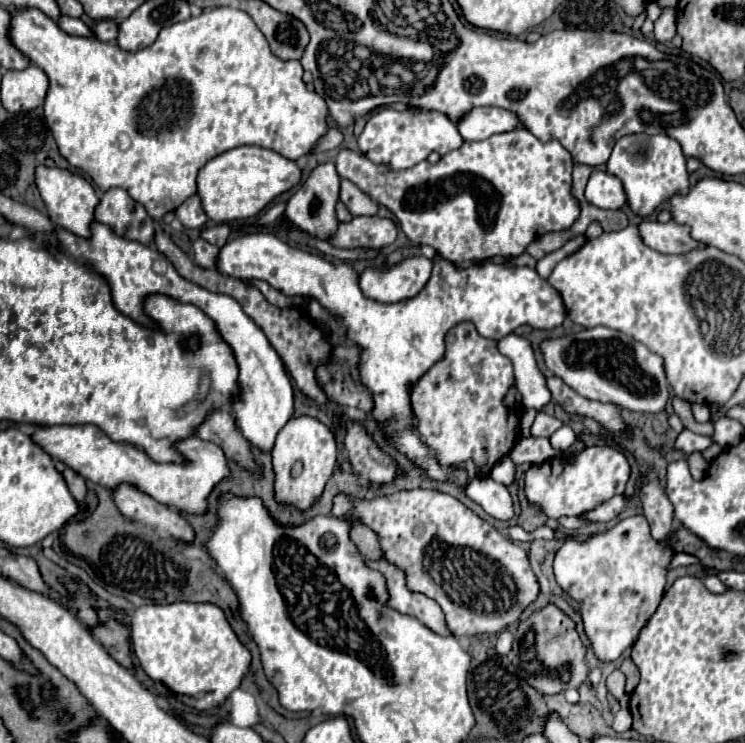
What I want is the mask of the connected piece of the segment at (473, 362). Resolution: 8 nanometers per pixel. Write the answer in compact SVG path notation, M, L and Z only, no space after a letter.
M463 321L459 325L455 325L445 339L447 347L445 347L445 359L443 363L437 363L435 367L431 367L431 371L427 371L417 387L413 389L411 401L415 407L415 415L419 419L419 435L423 439L423 443L431 449L431 453L437 457L439 465L447 467L447 465L461 465L469 459L473 459L473 463L483 469L485 473L491 471L491 467L503 457L507 455L513 445L519 439L519 417L521 417L521 409L507 409L503 407L503 395L507 393L507 389L513 385L513 363L501 355L495 347L493 339L485 339L475 331L475 325L469 321Z

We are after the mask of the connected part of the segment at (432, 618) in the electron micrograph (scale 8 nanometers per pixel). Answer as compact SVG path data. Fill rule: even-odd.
M385 557L377 561L365 561L365 565L383 573L387 581L387 593L389 593L387 607L419 619L425 627L429 627L431 631L439 635L451 635L451 629L445 621L445 613L439 607L439 603L435 603L433 599L429 599L423 593L411 591L407 587L407 575L401 567L389 563Z

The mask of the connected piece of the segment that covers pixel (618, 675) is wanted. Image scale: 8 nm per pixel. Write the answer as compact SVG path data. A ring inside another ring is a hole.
M615 669L611 673L611 693L615 695L615 699L621 703L621 707L627 707L629 703L629 695L625 693L625 677L619 669Z

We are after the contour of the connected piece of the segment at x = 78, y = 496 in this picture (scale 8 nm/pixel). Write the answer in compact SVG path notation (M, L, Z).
M69 467L63 471L63 477L65 477L65 481L67 481L67 487L69 487L71 495L75 497L75 501L77 501L77 503L83 503L83 499L85 499L85 493L87 493L85 479L83 479L79 473L75 473L73 469L69 469Z

